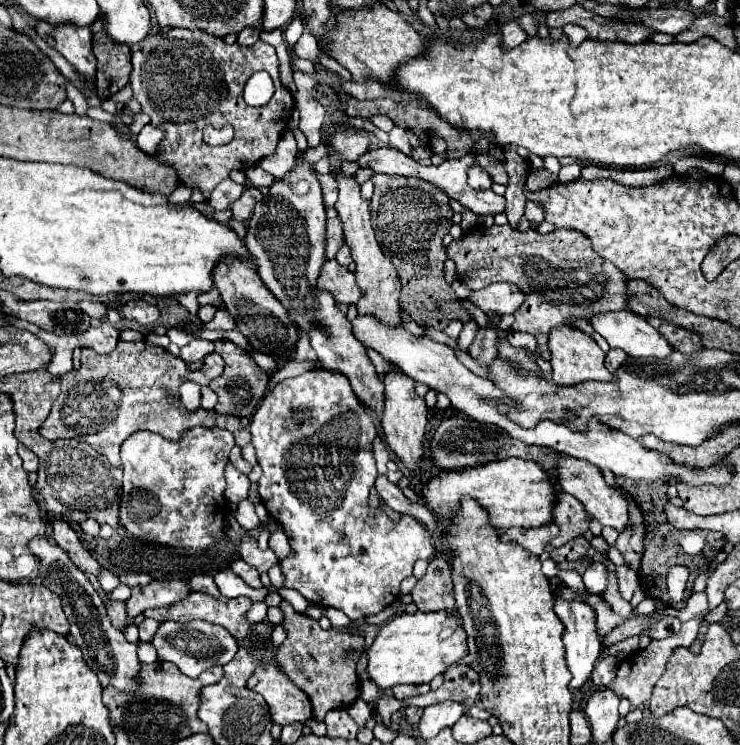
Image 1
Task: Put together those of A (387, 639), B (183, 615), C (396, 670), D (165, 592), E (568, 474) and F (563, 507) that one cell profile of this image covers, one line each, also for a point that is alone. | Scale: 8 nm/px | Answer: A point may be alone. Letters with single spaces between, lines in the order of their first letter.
A C
B
D
E
F

